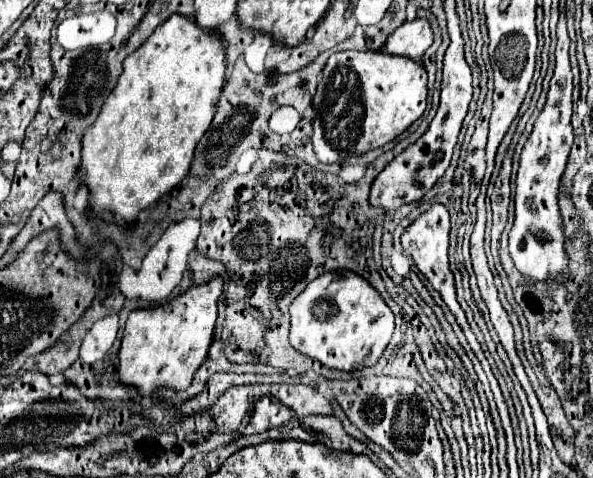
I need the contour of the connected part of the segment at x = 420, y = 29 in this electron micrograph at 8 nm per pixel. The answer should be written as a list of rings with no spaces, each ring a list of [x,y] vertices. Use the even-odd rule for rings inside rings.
[[[414,19],[402,23],[386,41],[384,51],[390,55],[402,55],[410,57],[414,61],[420,61],[426,49],[432,45],[432,27],[426,19]]]

